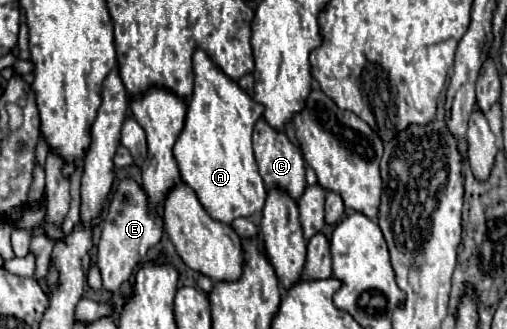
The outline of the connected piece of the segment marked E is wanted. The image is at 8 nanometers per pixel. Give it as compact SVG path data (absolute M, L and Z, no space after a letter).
M121 180L113 190L109 210L103 218L103 234L97 252L97 266L101 270L103 290L117 292L121 284L135 274L139 262L145 258L149 248L153 248L163 238L163 234L163 220L149 212L147 196L141 186L137 186L137 182L133 180Z

